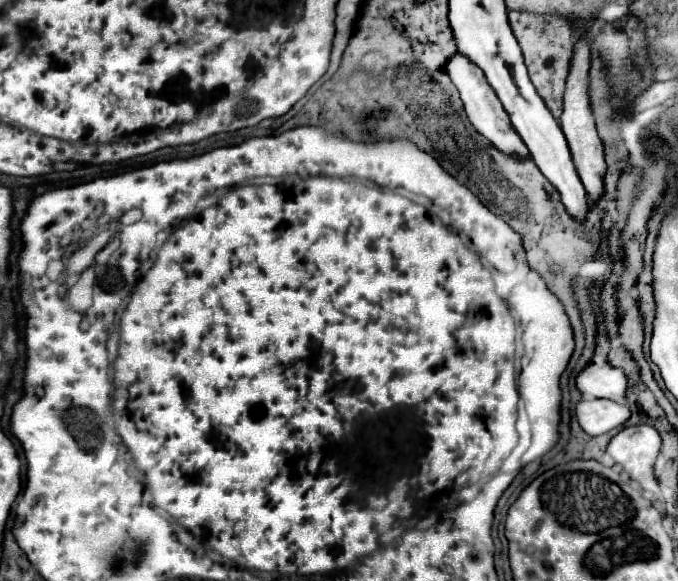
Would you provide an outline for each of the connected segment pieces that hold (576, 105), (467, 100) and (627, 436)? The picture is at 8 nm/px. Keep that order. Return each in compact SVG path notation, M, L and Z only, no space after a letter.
M579 41L575 45L575 55L573 55L573 61L571 61L571 73L567 77L567 89L565 89L565 111L561 115L561 129L567 137L567 143L569 143L569 149L571 149L571 155L573 155L573 163L577 167L577 173L581 177L581 183L589 195L589 199L595 203L603 197L605 193L605 183L603 183L603 177L605 177L605 171L607 171L607 165L605 165L605 159L603 159L603 145L601 145L601 139L595 131L595 121L593 121L593 115L591 115L591 109L589 109L589 95L587 95L587 71L589 71L589 45L585 41Z
M455 53L455 57L451 57L451 61L447 63L447 73L451 77L451 81L455 83L455 87L459 89L461 93L461 101L465 103L465 111L467 111L467 117L471 121L471 125L483 135L487 137L495 149L499 149L501 153L507 153L507 155L515 155L515 157L521 157L521 159L527 159L529 157L529 149L525 147L523 139L517 135L517 131L513 129L511 121L509 121L509 113L503 109L499 97L495 95L495 91L491 89L491 85L487 83L485 75L481 73L481 69L477 65L473 65L471 61L467 61L463 55Z
M637 425L617 433L611 439L607 453L615 463L629 471L643 489L659 493L659 481L655 477L655 459L659 455L659 449L661 435L657 433L657 429L649 425Z

